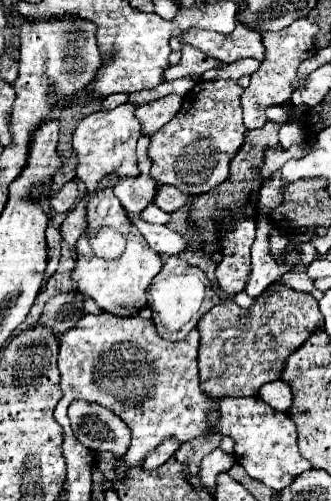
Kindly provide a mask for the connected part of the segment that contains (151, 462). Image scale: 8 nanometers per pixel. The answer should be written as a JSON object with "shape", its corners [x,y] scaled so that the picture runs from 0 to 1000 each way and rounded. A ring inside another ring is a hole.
{"shape":[[[502,878],[502,882],[483,882],[477,890],[471,890],[471,898],[465,902],[453,902],[447,910],[441,910],[441,918],[435,918],[435,934],[447,934],[447,938],[471,938],[477,930],[489,930],[495,922],[508,922],[520,910],[526,910],[526,902],[544,894],[544,882],[532,882],[532,878]]]}

